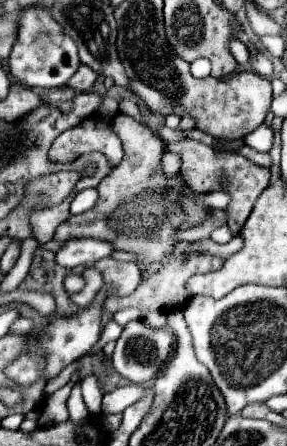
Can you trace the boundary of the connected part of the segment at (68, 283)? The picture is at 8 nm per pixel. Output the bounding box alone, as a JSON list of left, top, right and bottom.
[65,275,85,293]

